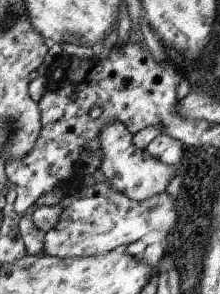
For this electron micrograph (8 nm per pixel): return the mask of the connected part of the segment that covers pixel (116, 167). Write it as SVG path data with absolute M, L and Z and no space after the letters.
M112 122L103 127L99 135L99 143L102 151L100 169L110 179L113 190L127 195L130 199L142 201L164 193L170 181L177 175L177 166L166 165L152 157L146 150L138 149L133 144L133 135L120 122Z

